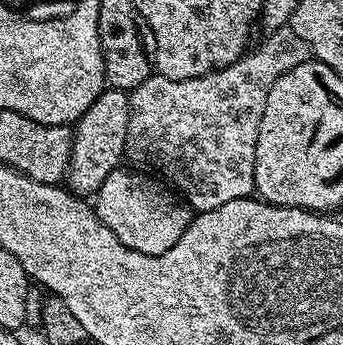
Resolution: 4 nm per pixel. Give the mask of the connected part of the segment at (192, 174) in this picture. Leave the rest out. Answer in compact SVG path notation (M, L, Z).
M289 24L269 31L265 37L258 47L255 45L222 70L213 70L210 74L192 80L168 80L163 74L154 72L148 80L144 80L144 84L129 91L125 157L129 161L131 158L135 167L145 168L165 179L181 195L191 211L220 208L220 204L228 204L228 200L248 198L255 193L256 136L260 132L264 104L268 104L268 92L272 92L272 84L276 84L284 72L292 72L296 64L304 64L312 58L308 44L296 36Z

